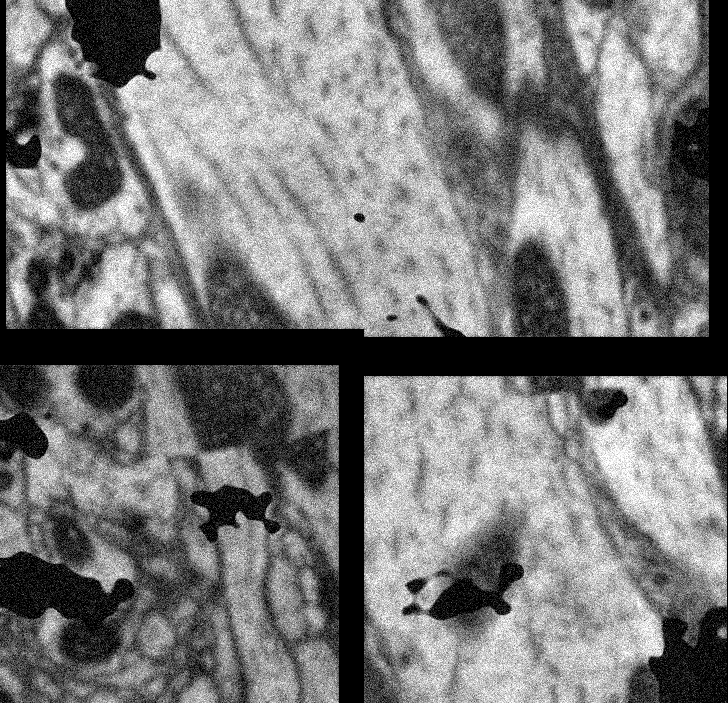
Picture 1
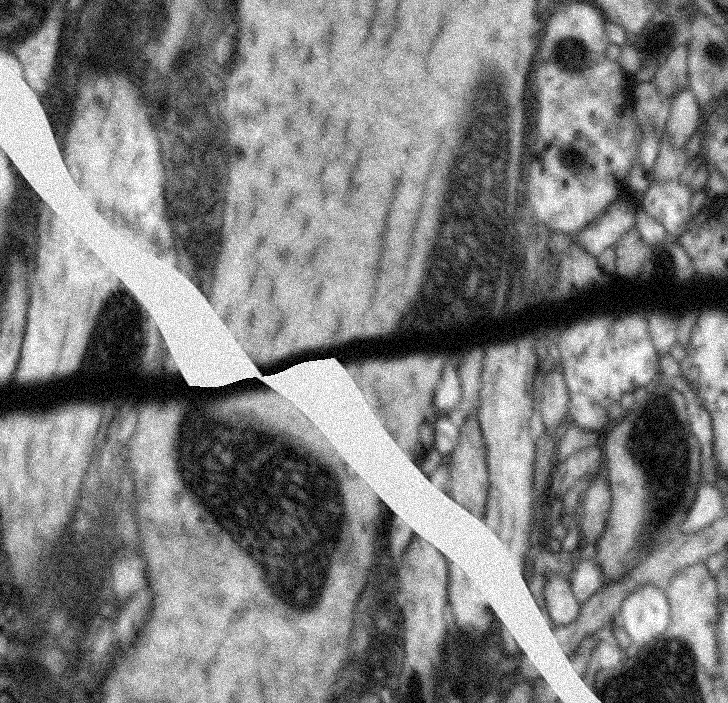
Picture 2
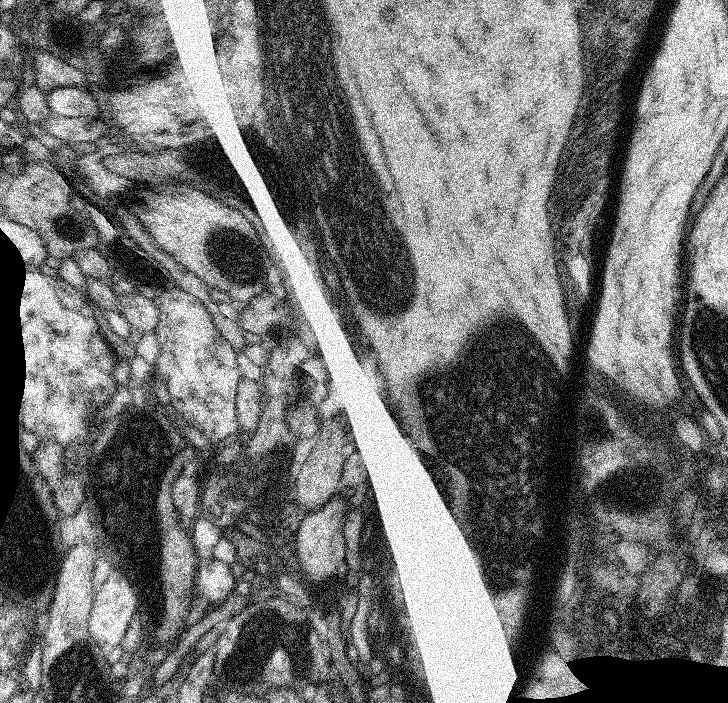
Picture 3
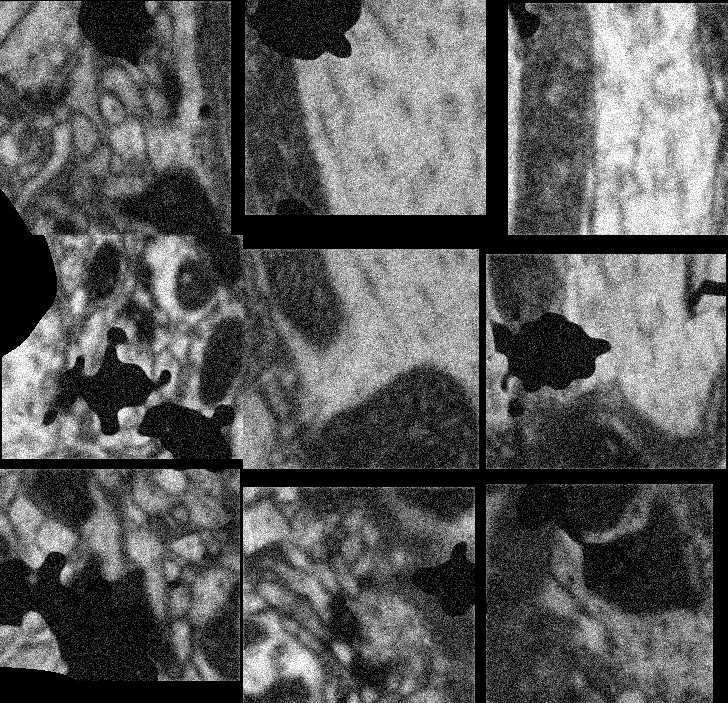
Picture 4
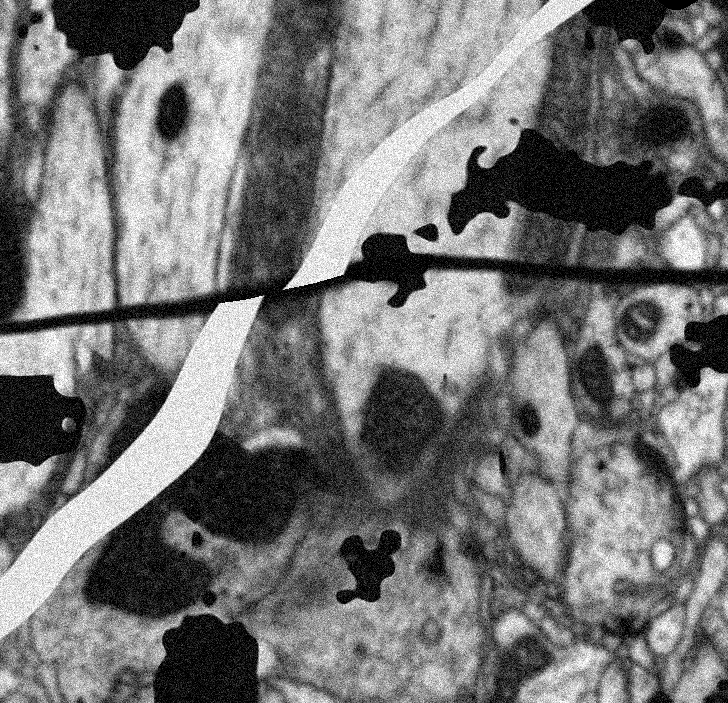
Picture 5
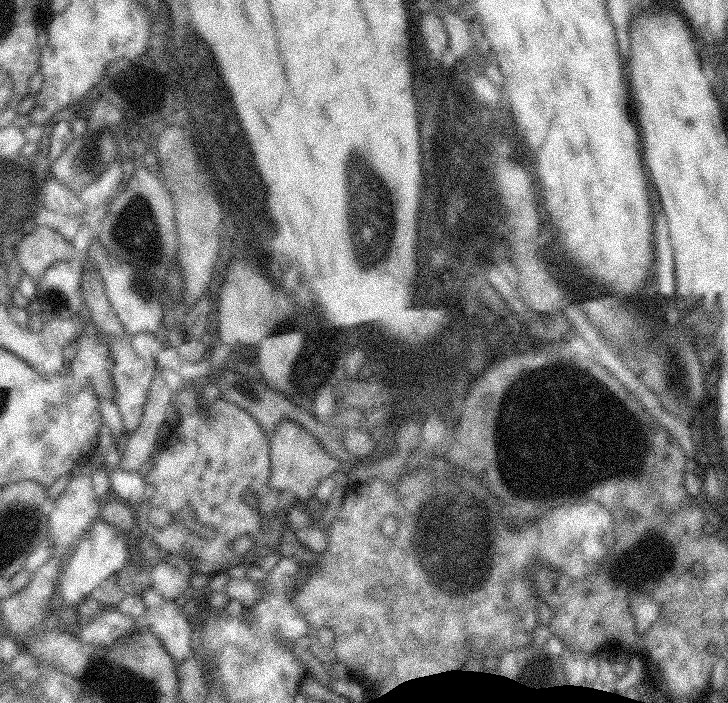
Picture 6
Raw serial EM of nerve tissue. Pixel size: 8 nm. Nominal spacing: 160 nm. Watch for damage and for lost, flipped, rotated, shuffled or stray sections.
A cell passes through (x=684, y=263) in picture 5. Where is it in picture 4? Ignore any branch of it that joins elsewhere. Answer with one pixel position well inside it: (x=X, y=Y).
(x=130, y=143)

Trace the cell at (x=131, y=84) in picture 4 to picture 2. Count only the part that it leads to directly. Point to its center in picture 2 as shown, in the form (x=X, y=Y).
(x=672, y=74)

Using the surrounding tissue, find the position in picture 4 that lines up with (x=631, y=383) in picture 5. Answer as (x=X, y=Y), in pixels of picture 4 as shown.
(x=197, y=350)

